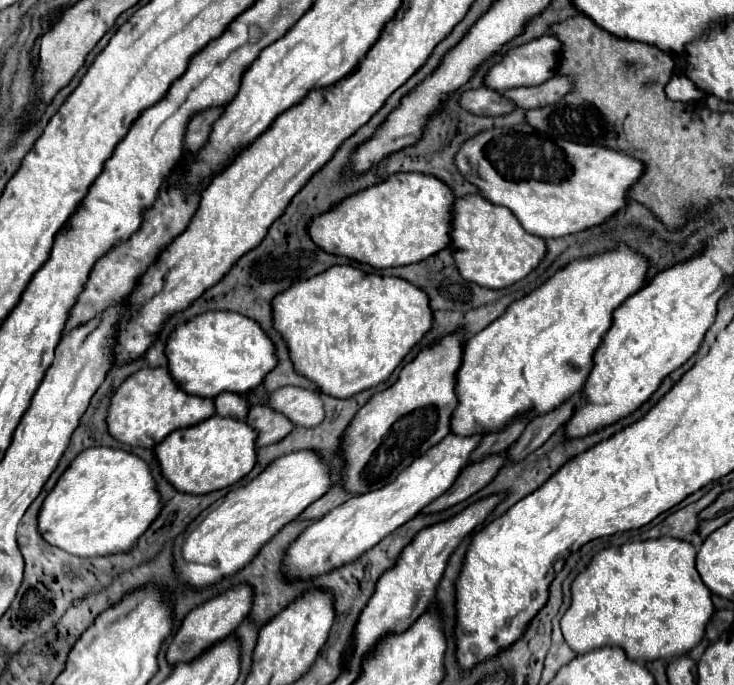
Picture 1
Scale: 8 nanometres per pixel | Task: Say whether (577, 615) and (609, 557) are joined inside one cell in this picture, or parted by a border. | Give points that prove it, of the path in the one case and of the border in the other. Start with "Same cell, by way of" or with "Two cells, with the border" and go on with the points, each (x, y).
Same cell, by way of (581, 587), (598, 558)

